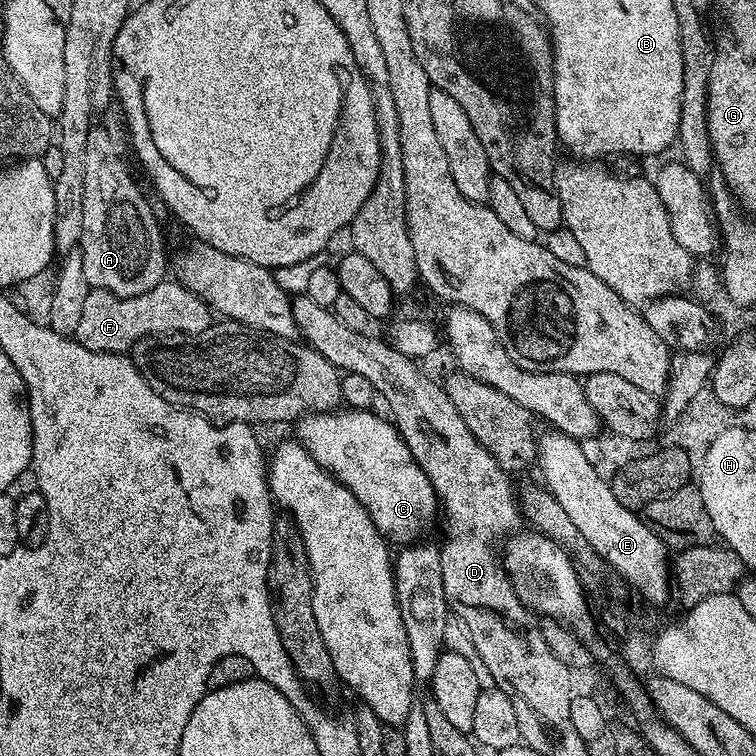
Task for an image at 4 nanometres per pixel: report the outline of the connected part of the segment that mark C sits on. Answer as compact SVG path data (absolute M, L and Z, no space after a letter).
M348 408L331 412L309 412L295 425L295 439L311 454L314 462L336 477L362 502L374 526L389 541L407 546L419 541L424 527L438 516L436 491L420 463L400 437L391 419L375 416L375 411Z

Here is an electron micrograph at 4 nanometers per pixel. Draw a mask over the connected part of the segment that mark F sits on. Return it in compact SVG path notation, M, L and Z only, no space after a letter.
M165 278L158 286L154 286L154 290L146 290L146 294L137 296L115 296L104 288L89 288L86 303L82 305L82 315L78 321L78 330L74 333L74 338L79 344L86 346L86 350L124 354L139 340L145 340L147 336L171 336L173 332L180 332L184 336L197 336L212 327L213 323L214 312L208 301L191 292L179 280Z

